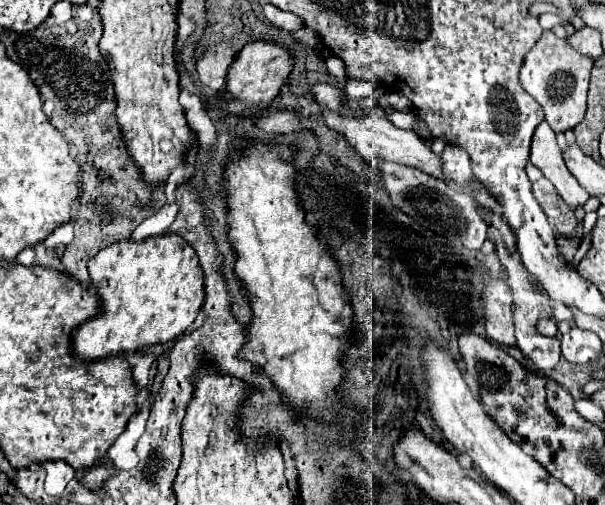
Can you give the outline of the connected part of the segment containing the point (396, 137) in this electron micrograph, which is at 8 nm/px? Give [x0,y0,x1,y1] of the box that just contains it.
[322,107,446,181]

